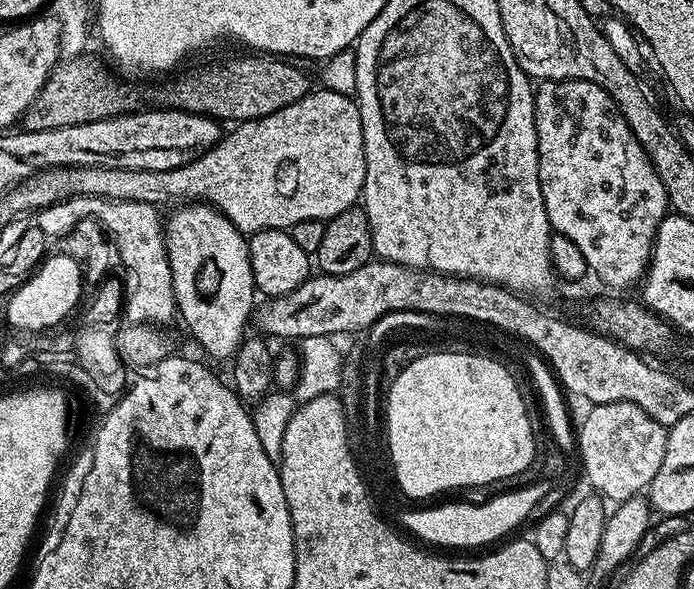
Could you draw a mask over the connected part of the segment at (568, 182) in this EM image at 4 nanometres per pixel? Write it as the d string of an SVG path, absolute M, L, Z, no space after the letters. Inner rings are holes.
M550 80L541 83L535 89L536 97L536 149L538 150L538 178L542 186L542 202L546 206L548 221L552 224L553 233L570 238L578 250L582 250L582 258L586 258L589 273L597 276L604 284L609 284L612 288L628 288L631 284L639 285L643 281L649 263L652 258L652 243L656 240L658 226L669 215L668 195L662 186L662 178L654 170L654 166L648 160L648 156L642 150L638 138L634 136L626 118L621 114L618 106L594 82L585 80Z

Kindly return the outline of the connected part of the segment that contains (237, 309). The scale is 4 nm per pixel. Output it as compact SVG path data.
M188 202L176 206L172 213L167 213L163 221L164 249L168 255L168 265L172 275L172 292L176 295L176 310L179 319L184 319L188 332L204 347L208 356L216 360L231 361L236 354L236 348L245 339L244 327L248 318L253 317L252 296L257 295L256 283L252 277L248 240L245 233L239 232L219 210L203 202Z

